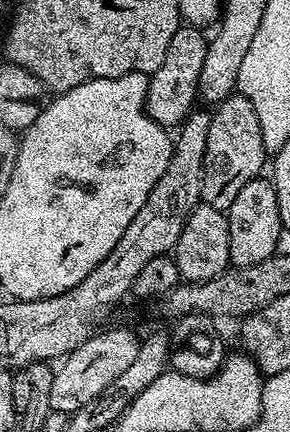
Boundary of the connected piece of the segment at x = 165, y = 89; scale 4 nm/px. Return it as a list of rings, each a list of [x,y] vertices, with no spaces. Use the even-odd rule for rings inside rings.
[[[184,24],[173,35],[173,39],[169,39],[165,63],[161,63],[161,67],[157,67],[157,71],[150,74],[147,83],[147,114],[159,125],[178,127],[196,108],[201,63],[205,63],[208,40],[208,34],[202,28],[189,24]]]

